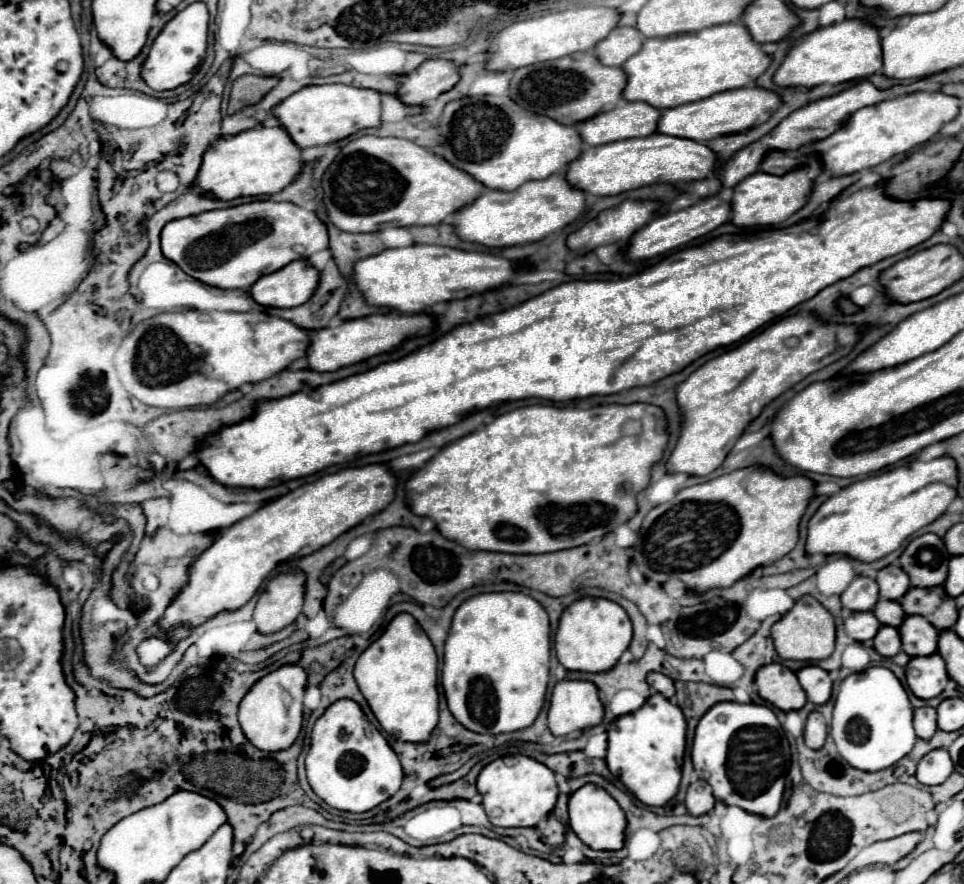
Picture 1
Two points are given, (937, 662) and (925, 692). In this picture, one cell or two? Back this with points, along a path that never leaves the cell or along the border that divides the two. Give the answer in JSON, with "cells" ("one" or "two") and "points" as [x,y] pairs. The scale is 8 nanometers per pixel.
{"cells":"one","points":[[934,677]]}

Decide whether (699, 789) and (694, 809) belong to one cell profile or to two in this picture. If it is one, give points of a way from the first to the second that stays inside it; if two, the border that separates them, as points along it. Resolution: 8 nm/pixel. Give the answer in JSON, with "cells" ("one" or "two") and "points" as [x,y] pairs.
{"cells":"one","points":[[702,800]]}

